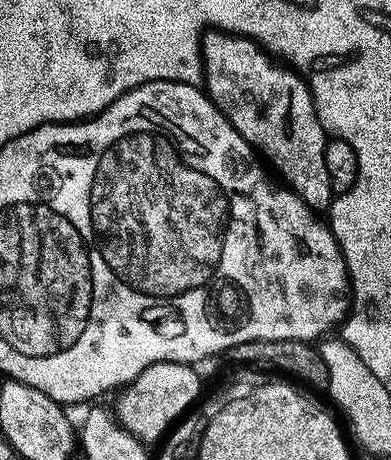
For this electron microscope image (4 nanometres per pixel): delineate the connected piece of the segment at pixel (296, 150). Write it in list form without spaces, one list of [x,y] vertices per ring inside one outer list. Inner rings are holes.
[[[214,30],[203,36],[202,62],[206,94],[215,103],[216,108],[227,117],[230,125],[238,129],[240,136],[256,148],[270,167],[272,162],[271,170],[285,179],[281,180],[300,196],[307,207],[311,207],[317,213],[327,212],[334,198],[330,173],[326,170],[326,149],[330,136],[316,112],[316,102],[308,80],[295,70],[289,69],[283,62],[277,61],[252,40],[233,37]]]

